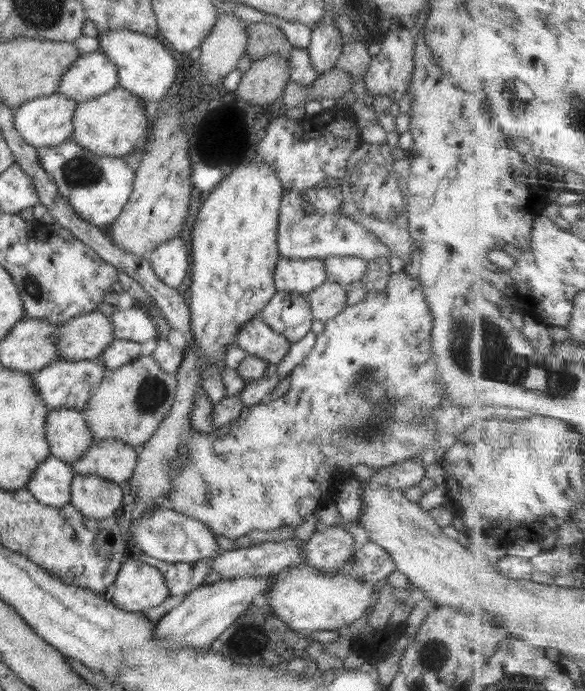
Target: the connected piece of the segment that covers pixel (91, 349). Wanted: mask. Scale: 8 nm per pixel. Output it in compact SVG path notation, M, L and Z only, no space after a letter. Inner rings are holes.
M93 311L59 325L57 356L64 360L92 360L107 350L116 337L110 315Z

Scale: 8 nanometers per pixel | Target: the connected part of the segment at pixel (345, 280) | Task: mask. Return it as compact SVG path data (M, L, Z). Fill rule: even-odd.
M329 256L323 259L328 282L343 286L359 281L365 275L367 262L355 256Z

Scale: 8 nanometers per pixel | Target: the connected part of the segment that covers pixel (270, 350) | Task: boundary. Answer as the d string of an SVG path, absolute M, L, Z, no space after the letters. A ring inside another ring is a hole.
M260 318L246 322L236 334L236 345L250 356L259 356L270 365L278 365L290 351L291 343L272 330Z

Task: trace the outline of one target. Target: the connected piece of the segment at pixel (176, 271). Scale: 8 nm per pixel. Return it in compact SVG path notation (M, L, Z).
M181 237L172 238L147 255L154 274L168 286L177 289L188 274L188 250Z

